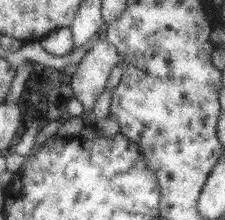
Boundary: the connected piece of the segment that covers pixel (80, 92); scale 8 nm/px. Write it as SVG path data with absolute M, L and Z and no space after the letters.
M103 33L99 34L93 47L76 65L70 80L73 97L78 99L87 111L96 107L100 95L106 90L110 71L116 63L119 63L117 48L106 41Z

